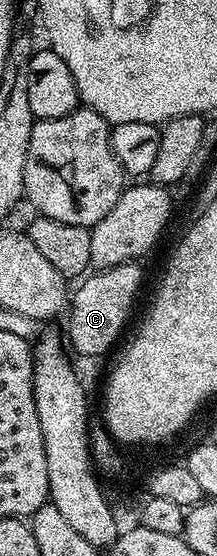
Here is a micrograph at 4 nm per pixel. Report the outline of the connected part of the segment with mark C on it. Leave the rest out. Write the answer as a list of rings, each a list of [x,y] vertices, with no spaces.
[[[131,262],[103,268],[95,271],[93,273],[95,276],[87,275],[75,292],[73,289],[72,299],[68,304],[68,317],[70,316],[68,340],[73,349],[75,346],[86,356],[102,356],[105,352],[113,350],[114,343],[121,338],[122,331],[130,320],[130,311],[138,300],[138,291],[142,288],[142,266],[141,263]]]

